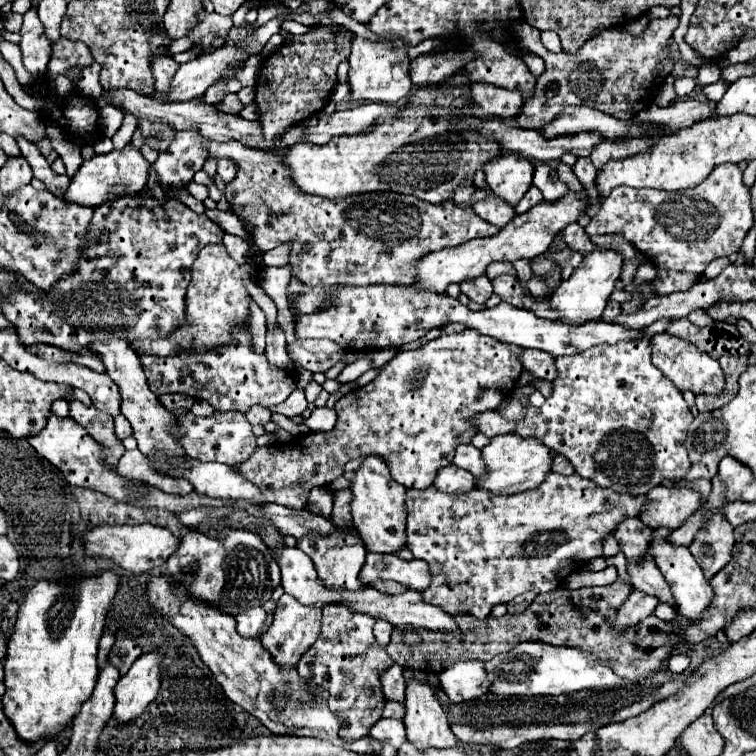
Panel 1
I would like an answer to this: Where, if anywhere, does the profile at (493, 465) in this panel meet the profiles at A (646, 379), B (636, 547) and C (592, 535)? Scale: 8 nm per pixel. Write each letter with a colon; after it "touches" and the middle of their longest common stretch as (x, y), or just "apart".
A: touches (539, 440)
B: apart
C: touches (514, 492)

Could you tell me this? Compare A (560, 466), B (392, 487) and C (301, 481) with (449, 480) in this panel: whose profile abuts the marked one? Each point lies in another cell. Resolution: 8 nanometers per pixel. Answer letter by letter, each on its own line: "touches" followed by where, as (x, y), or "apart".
A: apart
B: apart
C: touches (439, 471)

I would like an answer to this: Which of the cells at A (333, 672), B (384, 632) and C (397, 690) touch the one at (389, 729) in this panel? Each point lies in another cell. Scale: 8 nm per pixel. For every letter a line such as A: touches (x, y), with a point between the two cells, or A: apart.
A: touches (372, 726)
B: apart
C: apart

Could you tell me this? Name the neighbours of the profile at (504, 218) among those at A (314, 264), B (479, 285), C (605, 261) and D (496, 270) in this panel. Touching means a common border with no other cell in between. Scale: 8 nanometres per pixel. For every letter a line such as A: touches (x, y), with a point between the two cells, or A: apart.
A: touches (483, 218)
B: apart
C: apart
D: apart

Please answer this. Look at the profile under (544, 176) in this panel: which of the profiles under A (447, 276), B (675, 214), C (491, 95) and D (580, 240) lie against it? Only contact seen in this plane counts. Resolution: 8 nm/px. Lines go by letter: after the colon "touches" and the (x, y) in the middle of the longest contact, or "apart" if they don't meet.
A: touches (557, 199)
B: apart
C: apart
D: apart

